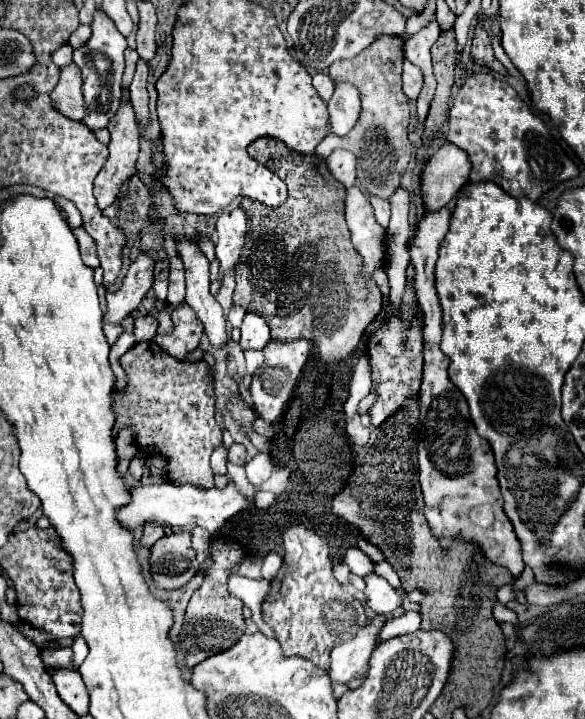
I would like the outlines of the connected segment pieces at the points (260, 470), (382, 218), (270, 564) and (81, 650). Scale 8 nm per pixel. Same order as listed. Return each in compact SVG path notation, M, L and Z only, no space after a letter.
M258 452L256 458L252 458L246 464L246 478L254 488L260 488L272 474L274 466L271 463L270 456L266 453Z
M370 198L370 204L374 208L374 216L376 222L382 228L388 228L388 218L390 218L390 202L388 200L380 200L380 198Z
M271 551L267 554L266 558L264 558L264 564L262 564L262 576L264 576L266 580L272 580L272 578L278 574L278 570L280 570L282 564L282 556L275 551Z
M76 638L72 644L72 662L74 662L72 666L80 666L84 662L86 654L88 654L88 646L80 638Z

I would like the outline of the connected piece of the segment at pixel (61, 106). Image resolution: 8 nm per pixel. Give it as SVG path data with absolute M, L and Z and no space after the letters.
M72 64L68 68L62 68L60 82L50 92L50 98L56 104L56 108L64 116L68 116L72 120L84 120L86 114L88 114L88 110L84 106L84 98L82 98L80 84L82 84L80 70L76 68L76 64Z

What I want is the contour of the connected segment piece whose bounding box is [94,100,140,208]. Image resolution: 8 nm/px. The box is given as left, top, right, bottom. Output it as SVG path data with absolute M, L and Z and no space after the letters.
M122 100L120 102L120 108L116 112L116 116L112 118L110 126L110 144L108 144L108 150L110 150L110 156L104 164L104 168L98 172L96 180L94 180L94 198L98 202L98 208L108 208L120 194L120 188L122 184L136 172L134 164L136 164L136 158L138 158L138 140L140 140L140 132L138 132L138 124L136 124L136 118L134 118L134 110L132 110L132 104L128 100Z

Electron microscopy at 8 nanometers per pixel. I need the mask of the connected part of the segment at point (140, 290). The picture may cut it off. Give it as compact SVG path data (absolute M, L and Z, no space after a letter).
M140 252L138 258L130 264L128 274L124 276L124 282L118 292L106 292L108 300L108 310L104 314L104 322L116 322L120 324L126 316L130 316L140 300L146 296L146 292L152 288L154 282L154 260L146 254Z

